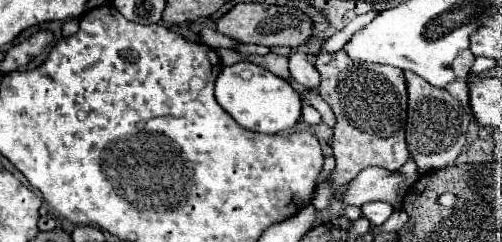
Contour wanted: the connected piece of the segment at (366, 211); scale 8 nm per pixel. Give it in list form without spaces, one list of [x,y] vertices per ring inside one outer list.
[[[367,202],[361,206],[361,212],[373,226],[381,226],[391,216],[393,208],[385,202]]]

